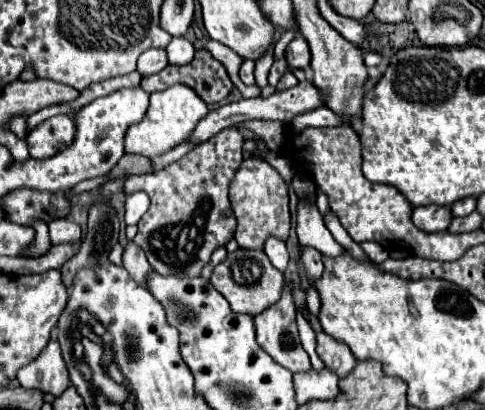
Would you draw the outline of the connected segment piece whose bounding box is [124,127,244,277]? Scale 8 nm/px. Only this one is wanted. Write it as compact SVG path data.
M230 127L200 143L180 161L174 161L156 173L132 175L126 179L124 193L142 189L152 201L150 209L138 221L134 243L146 253L156 273L200 277L212 253L234 237L236 217L232 213L228 189L242 163L242 141L240 131Z

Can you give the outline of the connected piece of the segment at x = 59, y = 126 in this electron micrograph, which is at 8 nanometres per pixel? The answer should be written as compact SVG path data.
M56 115L46 119L36 129L32 129L26 137L30 157L34 159L48 159L54 157L58 151L72 145L76 137L76 125L70 115Z

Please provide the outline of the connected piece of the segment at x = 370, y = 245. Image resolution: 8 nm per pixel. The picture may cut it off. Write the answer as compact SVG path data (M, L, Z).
M368 241L361 243L360 246L369 259L374 263L380 264L389 258L388 251L378 243Z

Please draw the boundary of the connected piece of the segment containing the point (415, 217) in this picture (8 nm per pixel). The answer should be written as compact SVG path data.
M420 205L412 211L412 223L422 231L444 231L452 221L450 207Z

